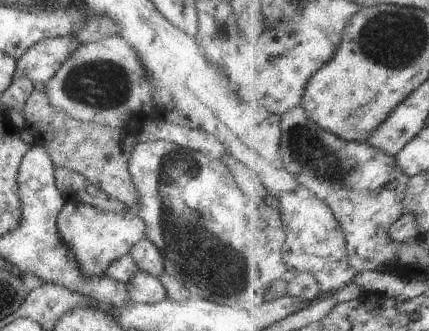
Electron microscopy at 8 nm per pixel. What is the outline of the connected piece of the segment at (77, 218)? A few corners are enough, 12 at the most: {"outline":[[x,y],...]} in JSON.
{"outline":[[64,201],[61,240],[82,273],[103,275],[146,236],[135,212]]}

